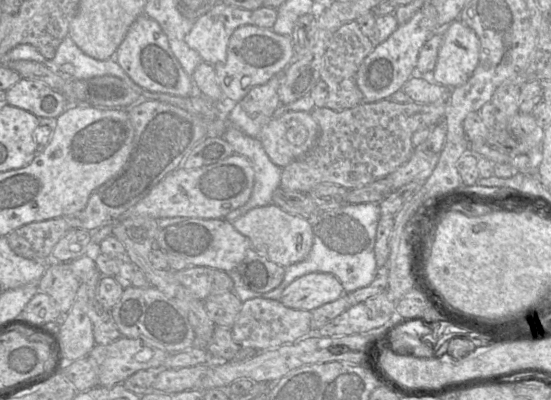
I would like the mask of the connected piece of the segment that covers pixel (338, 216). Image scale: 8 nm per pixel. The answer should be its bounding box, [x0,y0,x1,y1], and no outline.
[227,203,380,302]

